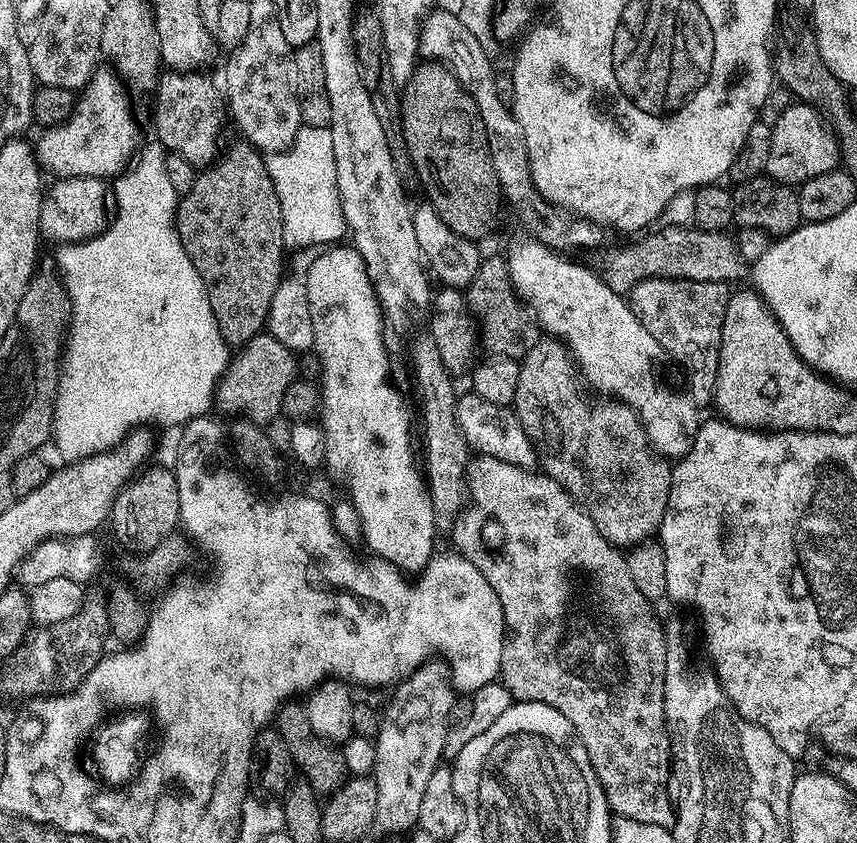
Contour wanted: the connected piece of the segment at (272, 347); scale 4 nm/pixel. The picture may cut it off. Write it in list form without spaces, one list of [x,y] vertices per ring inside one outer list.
[[[261,334],[253,338],[250,343],[243,345],[242,352],[248,360],[241,364],[233,363],[227,369],[227,379],[232,379],[232,388],[236,393],[232,400],[240,408],[245,408],[247,415],[253,421],[265,422],[281,415],[280,407],[286,390],[298,378],[296,372],[297,353],[291,352],[282,342],[278,342],[272,336]]]

